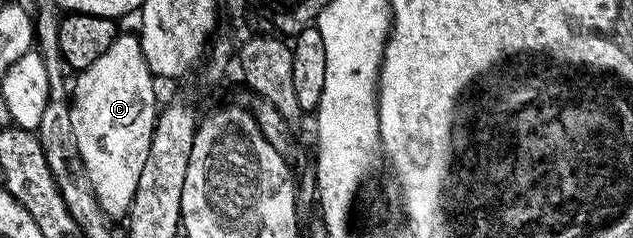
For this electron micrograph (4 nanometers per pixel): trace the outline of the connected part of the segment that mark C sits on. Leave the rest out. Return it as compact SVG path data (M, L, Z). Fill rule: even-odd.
M120 32L101 59L78 70L69 93L73 136L85 165L96 201L108 218L128 216L137 191L137 179L149 159L149 143L157 120L157 78L143 57L134 32Z

